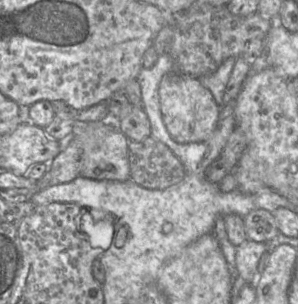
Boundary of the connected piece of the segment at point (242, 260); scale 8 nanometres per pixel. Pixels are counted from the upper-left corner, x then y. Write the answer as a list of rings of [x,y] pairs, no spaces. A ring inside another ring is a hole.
[[[247,239],[235,249],[235,272],[247,283],[253,285],[258,278],[257,266],[261,255],[272,250],[272,242],[255,242]]]

